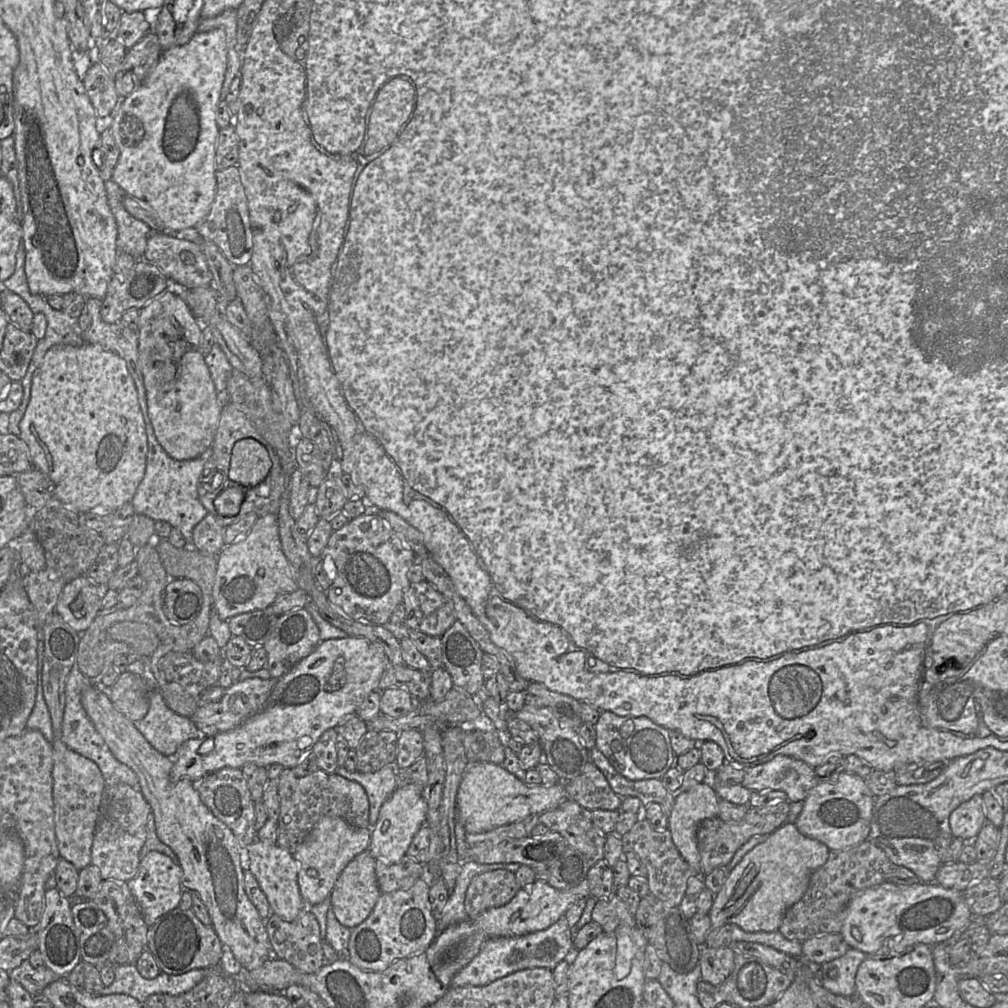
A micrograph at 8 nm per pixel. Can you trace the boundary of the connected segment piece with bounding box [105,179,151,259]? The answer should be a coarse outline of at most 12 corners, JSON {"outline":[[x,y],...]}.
{"outline":[[105,182],[117,223],[117,247],[142,259],[150,227],[123,205],[126,194]]}

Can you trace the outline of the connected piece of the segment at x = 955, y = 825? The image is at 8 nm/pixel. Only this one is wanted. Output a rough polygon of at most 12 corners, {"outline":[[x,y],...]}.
{"outline":[[982,795],[952,811],[952,834],[972,842],[986,823]]}

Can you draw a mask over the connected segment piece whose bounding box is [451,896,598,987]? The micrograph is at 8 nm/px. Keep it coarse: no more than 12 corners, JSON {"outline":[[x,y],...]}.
{"outline":[[588,896],[570,928],[487,939],[451,987],[484,986],[528,968],[553,970],[592,921]]}

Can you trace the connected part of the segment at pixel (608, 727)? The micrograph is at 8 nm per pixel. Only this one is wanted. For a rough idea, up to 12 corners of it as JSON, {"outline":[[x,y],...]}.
{"outline":[[603,711],[595,748],[628,780],[675,765],[669,730]]}

